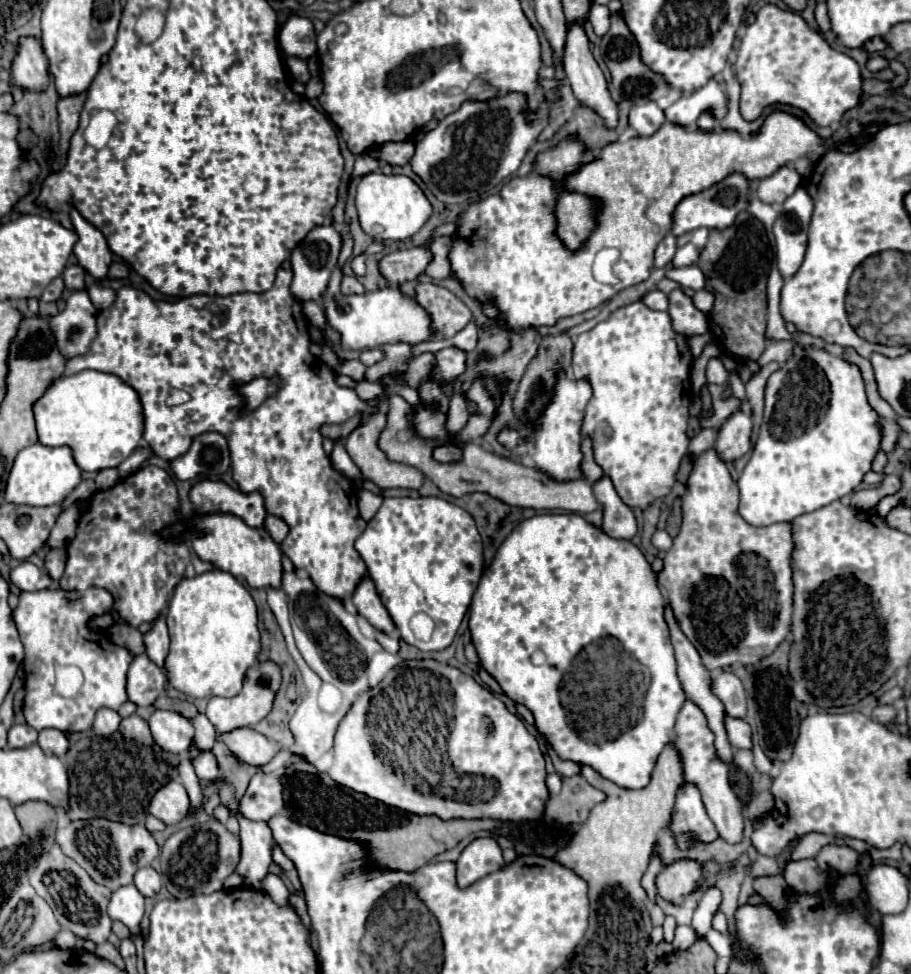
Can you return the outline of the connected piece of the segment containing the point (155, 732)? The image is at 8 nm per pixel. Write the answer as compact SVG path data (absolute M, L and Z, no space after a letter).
M156 710L156 712L152 712L148 724L150 724L150 732L152 732L154 742L164 752L184 754L190 748L190 744L194 742L192 722L178 712Z

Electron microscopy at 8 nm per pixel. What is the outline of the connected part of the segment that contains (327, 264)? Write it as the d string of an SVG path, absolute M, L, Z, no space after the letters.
M320 226L320 228L314 228L292 252L292 272L294 272L294 278L292 278L292 294L298 298L298 300L320 300L326 284L328 284L328 278L332 274L332 270L336 268L336 262L338 262L338 254L340 254L340 246L342 246L342 240L340 240L340 232L334 228L334 226Z

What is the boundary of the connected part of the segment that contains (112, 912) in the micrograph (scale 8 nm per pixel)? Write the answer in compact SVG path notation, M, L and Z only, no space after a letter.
M134 884L122 886L112 892L108 902L108 916L130 928L134 936L140 934L140 920L144 914L144 896L136 890Z

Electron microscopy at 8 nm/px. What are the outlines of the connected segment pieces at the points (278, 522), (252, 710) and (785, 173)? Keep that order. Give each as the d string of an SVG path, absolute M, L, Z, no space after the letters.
M270 514L268 516L268 520L266 520L266 530L272 534L272 538L280 544L286 536L288 536L288 532L290 532L290 528L288 528L288 524L282 520L282 518L278 518L278 516L274 516L274 514Z
M272 660L256 662L252 668L248 668L244 676L244 688L240 690L240 694L236 694L234 698L210 698L206 716L216 726L216 732L228 732L240 726L254 726L272 710L272 702L280 690L280 684L282 684L282 672L276 662Z
M782 166L772 176L760 180L758 198L768 204L782 204L800 186L800 176L792 166Z

